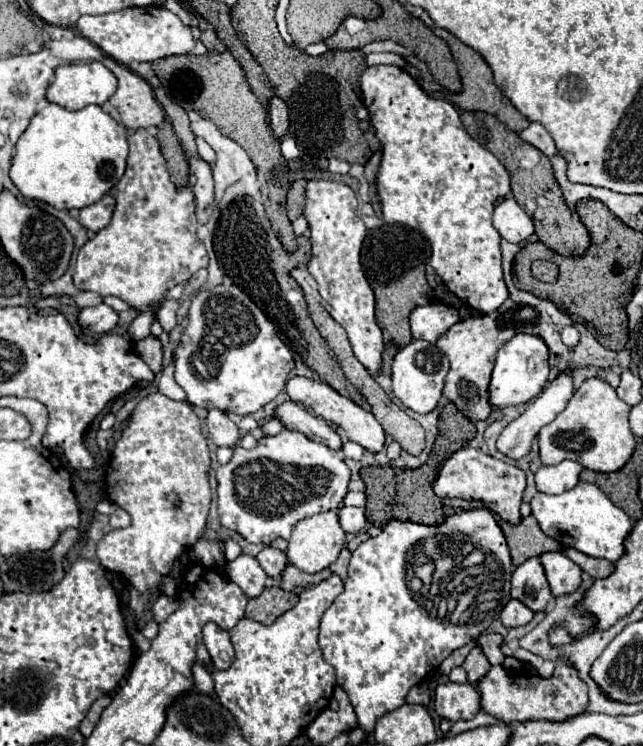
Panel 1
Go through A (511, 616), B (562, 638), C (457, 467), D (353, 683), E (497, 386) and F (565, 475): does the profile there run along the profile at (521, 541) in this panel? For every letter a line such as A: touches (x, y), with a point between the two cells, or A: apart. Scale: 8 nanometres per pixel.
A: apart
B: apart
C: touches (508, 521)
D: touches (506, 541)
E: apart
F: apart

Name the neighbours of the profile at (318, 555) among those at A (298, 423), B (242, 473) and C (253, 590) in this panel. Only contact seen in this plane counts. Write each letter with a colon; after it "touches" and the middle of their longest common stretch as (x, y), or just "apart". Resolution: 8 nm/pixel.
A: apart
B: touches (310, 516)
C: apart

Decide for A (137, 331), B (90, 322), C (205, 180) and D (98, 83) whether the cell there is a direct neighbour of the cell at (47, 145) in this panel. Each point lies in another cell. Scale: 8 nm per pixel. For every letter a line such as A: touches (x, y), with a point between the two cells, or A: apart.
A: touches (125, 163)
B: apart
C: apart
D: touches (73, 110)

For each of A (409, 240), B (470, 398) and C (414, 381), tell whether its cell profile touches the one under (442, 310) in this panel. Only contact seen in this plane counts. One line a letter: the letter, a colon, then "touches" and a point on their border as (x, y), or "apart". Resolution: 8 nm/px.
A: touches (410, 313)
B: touches (446, 331)
C: touches (424, 340)

